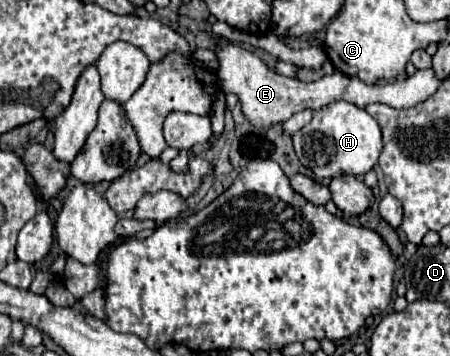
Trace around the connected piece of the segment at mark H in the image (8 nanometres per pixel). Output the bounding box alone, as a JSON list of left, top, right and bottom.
[293,100,383,180]

